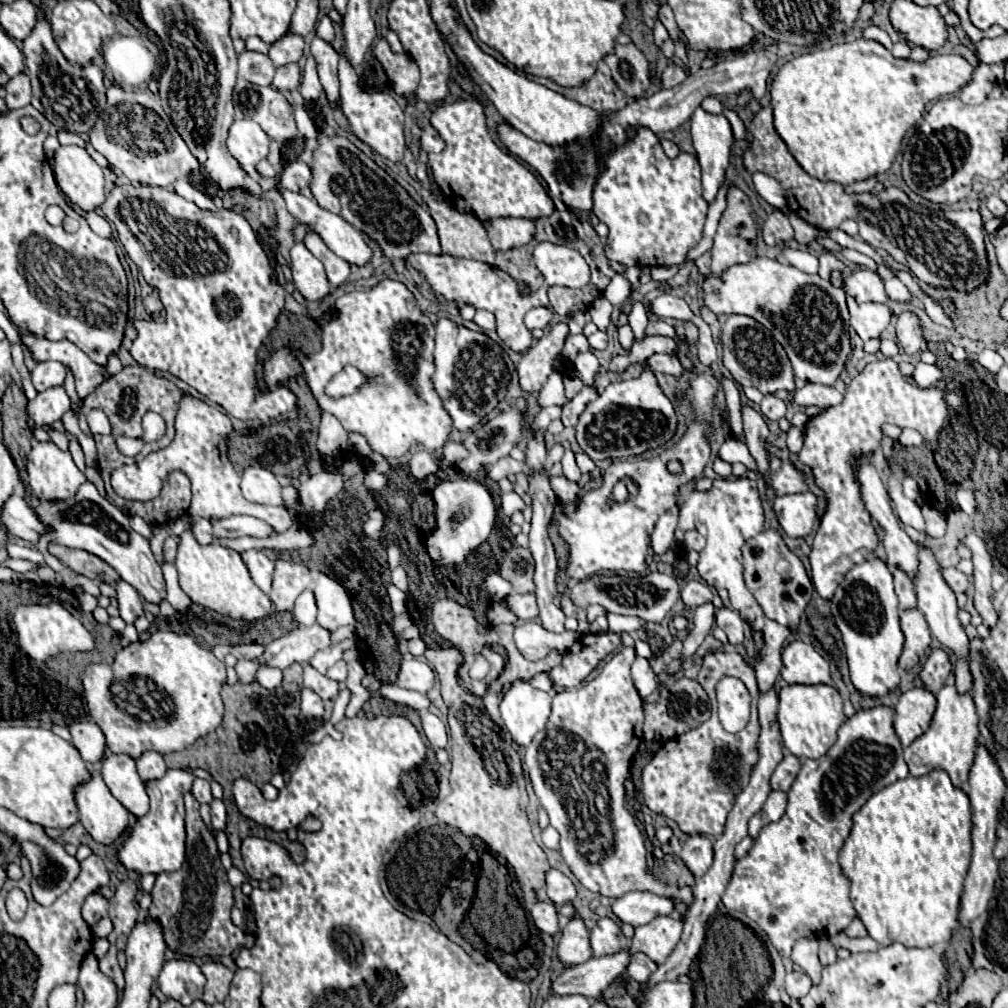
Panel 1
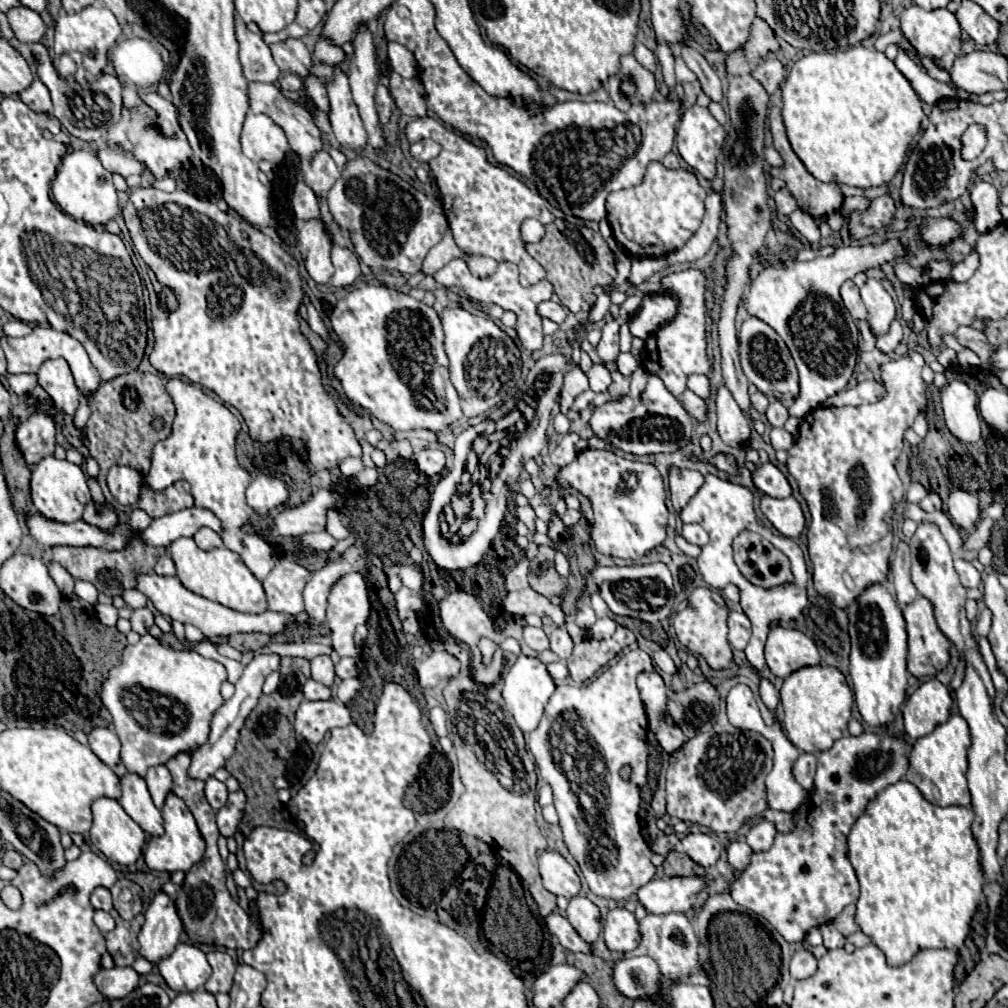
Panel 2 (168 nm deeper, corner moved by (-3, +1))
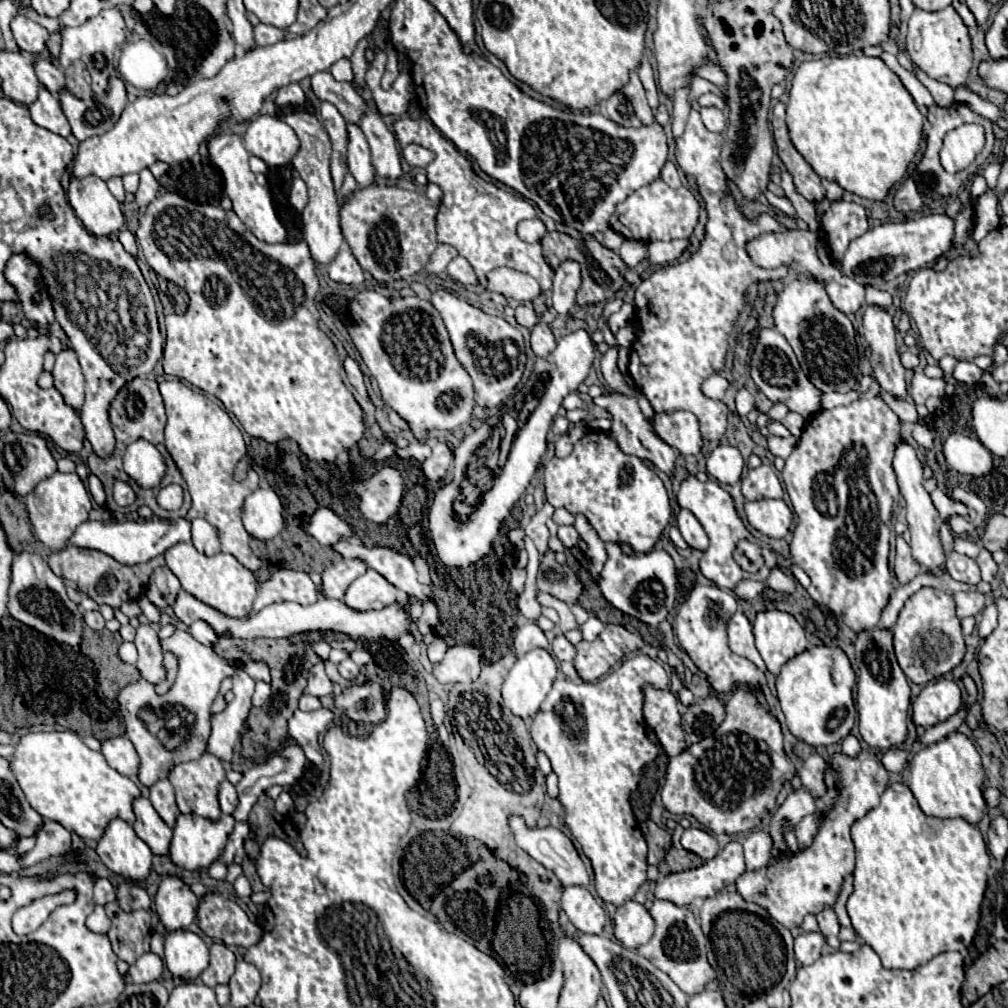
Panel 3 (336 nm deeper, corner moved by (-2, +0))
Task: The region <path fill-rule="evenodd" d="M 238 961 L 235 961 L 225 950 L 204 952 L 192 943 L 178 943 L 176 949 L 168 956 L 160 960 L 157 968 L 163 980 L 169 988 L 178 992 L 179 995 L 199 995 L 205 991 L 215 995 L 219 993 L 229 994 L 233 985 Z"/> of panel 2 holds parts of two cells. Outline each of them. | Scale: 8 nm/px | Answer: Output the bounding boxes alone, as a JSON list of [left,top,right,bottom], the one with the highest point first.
[[157,943,211,996],[203,949,238,995]]

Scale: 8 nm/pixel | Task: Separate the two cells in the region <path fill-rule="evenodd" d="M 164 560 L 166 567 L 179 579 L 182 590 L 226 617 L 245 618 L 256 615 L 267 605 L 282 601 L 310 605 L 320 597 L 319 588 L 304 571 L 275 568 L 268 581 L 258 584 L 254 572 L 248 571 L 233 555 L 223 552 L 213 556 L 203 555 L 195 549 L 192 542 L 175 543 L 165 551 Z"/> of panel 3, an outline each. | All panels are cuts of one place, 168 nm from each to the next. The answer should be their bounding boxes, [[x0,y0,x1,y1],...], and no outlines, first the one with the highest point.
[[164,542,258,618],[250,568,320,616]]

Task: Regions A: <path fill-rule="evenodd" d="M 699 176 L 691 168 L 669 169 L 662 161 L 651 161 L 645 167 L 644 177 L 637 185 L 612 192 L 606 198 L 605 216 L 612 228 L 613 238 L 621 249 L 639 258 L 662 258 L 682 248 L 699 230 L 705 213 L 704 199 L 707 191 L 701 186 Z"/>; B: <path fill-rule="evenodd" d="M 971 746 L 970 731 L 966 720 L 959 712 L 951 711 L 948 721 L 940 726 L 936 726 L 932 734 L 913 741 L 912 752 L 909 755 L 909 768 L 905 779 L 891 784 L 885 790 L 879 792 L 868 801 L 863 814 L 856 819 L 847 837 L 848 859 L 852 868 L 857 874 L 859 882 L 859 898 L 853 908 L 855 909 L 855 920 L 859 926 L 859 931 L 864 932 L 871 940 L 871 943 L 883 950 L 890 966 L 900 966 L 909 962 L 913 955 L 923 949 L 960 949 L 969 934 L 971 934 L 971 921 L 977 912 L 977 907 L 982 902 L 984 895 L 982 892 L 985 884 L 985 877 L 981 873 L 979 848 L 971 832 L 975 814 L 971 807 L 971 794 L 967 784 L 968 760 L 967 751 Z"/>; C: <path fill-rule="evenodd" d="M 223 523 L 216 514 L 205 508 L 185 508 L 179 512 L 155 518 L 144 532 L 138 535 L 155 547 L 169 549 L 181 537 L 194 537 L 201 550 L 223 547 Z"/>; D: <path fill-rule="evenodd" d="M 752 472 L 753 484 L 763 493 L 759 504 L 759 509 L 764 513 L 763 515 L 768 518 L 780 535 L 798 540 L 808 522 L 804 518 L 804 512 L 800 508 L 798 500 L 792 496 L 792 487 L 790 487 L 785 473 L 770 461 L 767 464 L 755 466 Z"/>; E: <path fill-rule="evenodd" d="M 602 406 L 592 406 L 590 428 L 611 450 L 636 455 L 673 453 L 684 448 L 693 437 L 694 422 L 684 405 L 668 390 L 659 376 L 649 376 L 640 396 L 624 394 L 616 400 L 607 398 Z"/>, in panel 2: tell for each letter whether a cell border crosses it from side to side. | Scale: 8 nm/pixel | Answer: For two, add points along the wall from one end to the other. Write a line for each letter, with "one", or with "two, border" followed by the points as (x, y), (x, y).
A: one
B: two, border (904, 779), (907, 779), (933, 803), (942, 806), (952, 804), (970, 806)
C: two, border (220, 535), (213, 529), (203, 526), (194, 536)
D: two, border (763, 495), (770, 495), (772, 497), (791, 495)
E: one

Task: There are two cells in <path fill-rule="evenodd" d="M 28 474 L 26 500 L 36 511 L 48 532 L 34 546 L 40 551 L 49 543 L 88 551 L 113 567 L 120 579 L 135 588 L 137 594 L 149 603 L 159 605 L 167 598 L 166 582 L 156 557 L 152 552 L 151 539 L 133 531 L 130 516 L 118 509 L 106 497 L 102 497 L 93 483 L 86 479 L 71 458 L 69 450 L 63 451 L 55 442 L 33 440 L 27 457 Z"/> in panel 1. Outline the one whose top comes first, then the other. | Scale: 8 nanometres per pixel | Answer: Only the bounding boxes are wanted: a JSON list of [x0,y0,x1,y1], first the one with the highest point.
[[26,440,86,501],[26,483,167,605]]

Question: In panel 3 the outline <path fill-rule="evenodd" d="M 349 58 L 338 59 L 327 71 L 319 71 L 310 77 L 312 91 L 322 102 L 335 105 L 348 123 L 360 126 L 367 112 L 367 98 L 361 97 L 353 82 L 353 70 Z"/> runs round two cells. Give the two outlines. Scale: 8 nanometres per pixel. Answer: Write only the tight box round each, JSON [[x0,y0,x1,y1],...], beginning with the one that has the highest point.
[[328,58,354,82],[310,71,367,126]]

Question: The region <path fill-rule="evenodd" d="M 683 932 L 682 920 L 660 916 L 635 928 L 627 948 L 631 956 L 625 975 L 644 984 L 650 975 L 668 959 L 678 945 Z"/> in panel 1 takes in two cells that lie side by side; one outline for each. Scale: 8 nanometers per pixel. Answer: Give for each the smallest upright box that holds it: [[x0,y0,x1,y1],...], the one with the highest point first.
[[628,916,683,965],[625,953,658,984]]

